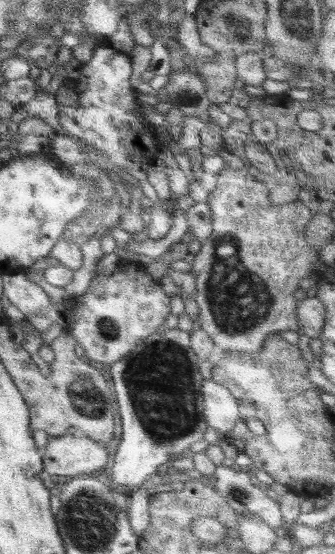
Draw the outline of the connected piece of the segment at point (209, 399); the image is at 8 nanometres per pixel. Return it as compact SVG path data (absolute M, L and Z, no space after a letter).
M213 379L204 380L203 385L203 415L208 428L215 428L217 434L226 438L229 430L235 427L240 415L237 401L233 395Z

